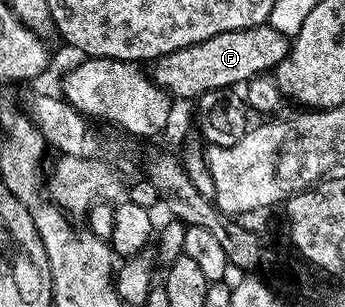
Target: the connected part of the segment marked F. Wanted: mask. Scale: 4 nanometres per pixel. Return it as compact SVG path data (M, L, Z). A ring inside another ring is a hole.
M267 25L227 31L155 60L153 67L156 68L151 68L150 78L177 100L196 101L207 91L232 89L237 86L235 83L244 85L250 79L271 72L288 56L289 50L289 36Z

